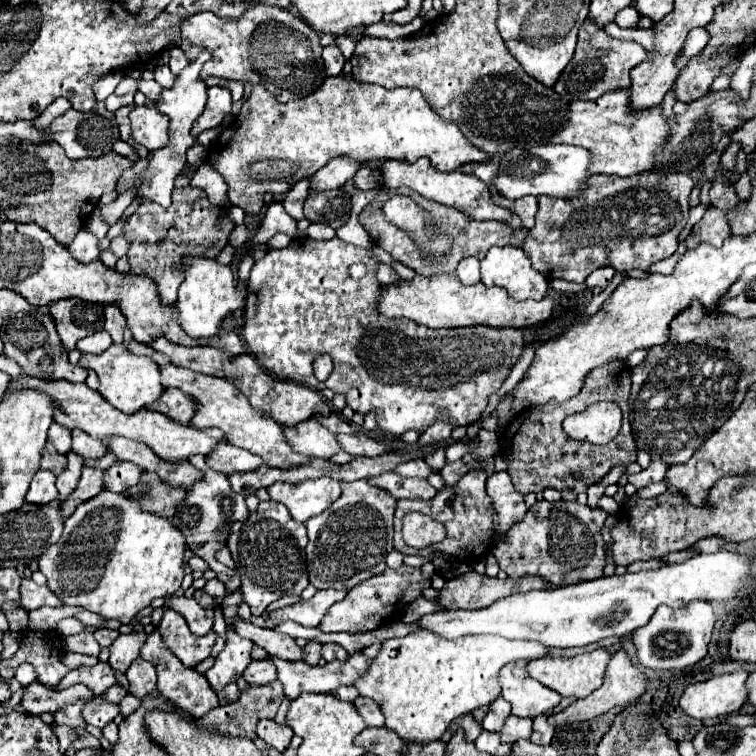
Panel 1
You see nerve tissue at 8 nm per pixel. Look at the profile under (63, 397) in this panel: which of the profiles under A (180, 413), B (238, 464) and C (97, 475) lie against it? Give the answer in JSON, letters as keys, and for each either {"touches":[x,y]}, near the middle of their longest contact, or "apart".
{"A":{"touches":[169,416]},"B":{"touches":[215,448]},"C":"apart"}

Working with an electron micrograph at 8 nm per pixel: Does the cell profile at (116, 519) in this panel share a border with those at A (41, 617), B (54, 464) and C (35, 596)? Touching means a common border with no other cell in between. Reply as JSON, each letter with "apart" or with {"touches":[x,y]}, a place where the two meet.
{"A":{"touches":[73,605]},"B":"apart","C":{"touches":[55,594]}}

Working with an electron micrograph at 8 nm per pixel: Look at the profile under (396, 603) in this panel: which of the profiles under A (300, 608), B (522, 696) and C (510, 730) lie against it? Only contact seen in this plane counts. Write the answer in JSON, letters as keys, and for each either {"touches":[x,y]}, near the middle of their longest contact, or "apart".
{"A":{"touches":[330,607]},"B":"apart","C":"apart"}

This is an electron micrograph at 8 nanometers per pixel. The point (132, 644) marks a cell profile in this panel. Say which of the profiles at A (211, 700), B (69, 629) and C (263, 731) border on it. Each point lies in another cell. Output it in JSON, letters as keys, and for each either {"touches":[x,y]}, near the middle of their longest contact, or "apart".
{"A":{"touches":[142,645]},"B":"apart","C":"apart"}

